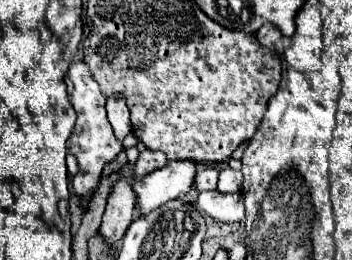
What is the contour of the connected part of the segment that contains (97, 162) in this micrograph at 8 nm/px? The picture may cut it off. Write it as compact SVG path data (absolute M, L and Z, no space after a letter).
M73 62L69 66L69 78L75 84L75 90L71 94L71 104L77 112L77 124L75 124L75 130L67 142L67 150L69 150L69 154L73 154L77 158L77 164L79 164L79 172L73 176L71 184L73 184L77 198L81 200L81 206L87 208L95 190L99 188L103 166L107 162L111 162L123 150L123 146L115 138L115 134L111 132L111 124L105 116L105 96L101 94L99 84L91 78L85 62Z

